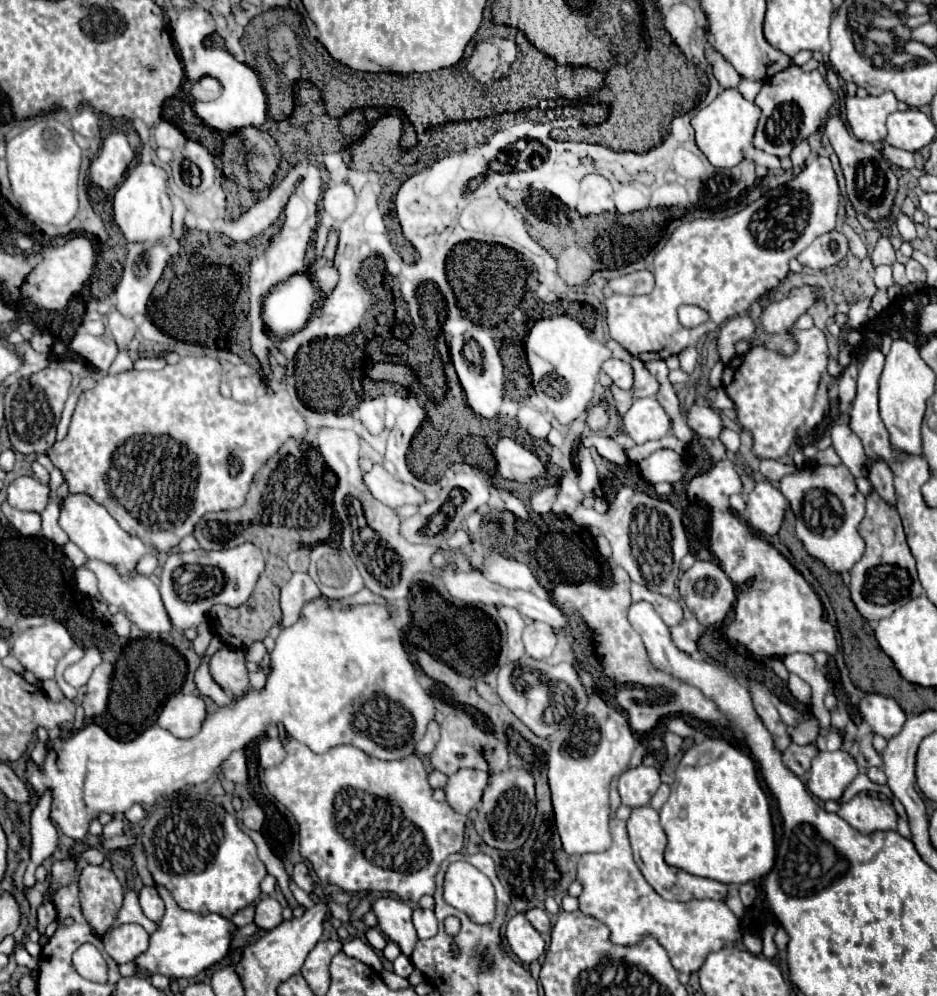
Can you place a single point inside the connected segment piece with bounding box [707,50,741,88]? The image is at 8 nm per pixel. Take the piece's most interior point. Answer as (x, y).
(728, 78)

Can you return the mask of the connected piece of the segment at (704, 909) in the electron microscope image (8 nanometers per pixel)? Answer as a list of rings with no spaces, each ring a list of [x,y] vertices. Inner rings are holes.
[[[611,818],[613,844],[605,852],[583,854],[577,864],[577,880],[583,884],[579,908],[595,916],[611,928],[613,944],[637,944],[643,934],[651,934],[667,950],[673,966],[679,972],[697,972],[711,952],[719,952],[729,944],[741,940],[741,920],[721,900],[689,900],[669,902],[663,900],[643,878],[637,868],[625,822]]]

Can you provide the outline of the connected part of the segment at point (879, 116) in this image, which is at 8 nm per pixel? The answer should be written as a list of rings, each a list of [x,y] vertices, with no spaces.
[[[893,92],[879,96],[847,96],[845,118],[851,132],[863,142],[881,142],[887,136],[885,118],[897,110],[897,98]]]

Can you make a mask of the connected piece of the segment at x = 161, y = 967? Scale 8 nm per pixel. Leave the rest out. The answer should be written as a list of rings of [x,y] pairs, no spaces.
[[[155,886],[155,888],[165,902],[165,916],[159,922],[159,928],[151,934],[147,952],[139,954],[133,960],[133,964],[149,974],[163,974],[171,980],[179,980],[179,978],[193,978],[199,972],[221,962],[229,954],[229,944],[235,934],[233,922],[217,914],[201,916],[201,914],[181,910],[175,904],[173,896],[167,892],[167,888],[163,886]]]

